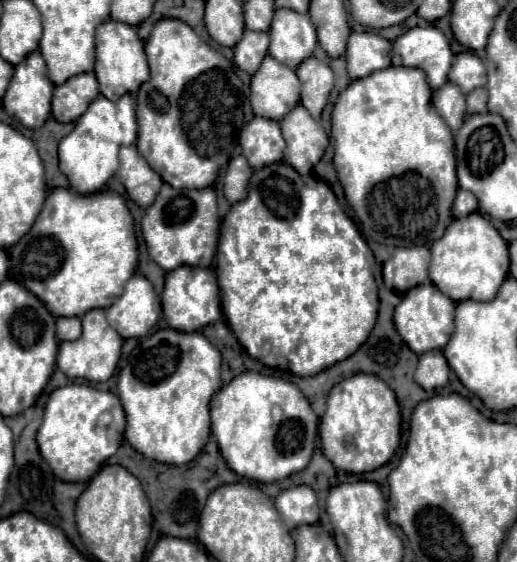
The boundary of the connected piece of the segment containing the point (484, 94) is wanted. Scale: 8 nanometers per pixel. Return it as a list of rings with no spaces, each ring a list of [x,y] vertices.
[[[484,87],[474,89],[472,93],[466,95],[466,103],[468,103],[468,113],[484,113],[486,111],[486,103],[488,103],[488,91]]]

